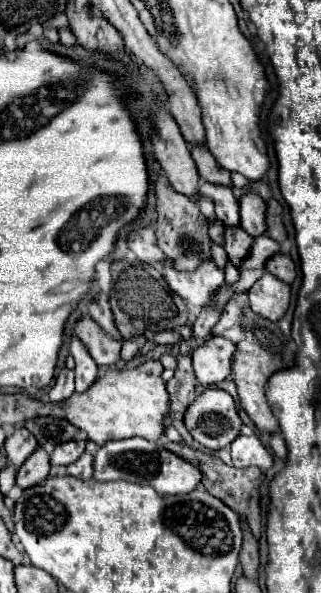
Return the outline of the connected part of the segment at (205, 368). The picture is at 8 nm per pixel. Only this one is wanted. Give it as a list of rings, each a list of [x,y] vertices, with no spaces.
[[[210,337],[192,351],[196,379],[204,385],[216,385],[230,375],[236,345],[224,337]]]

